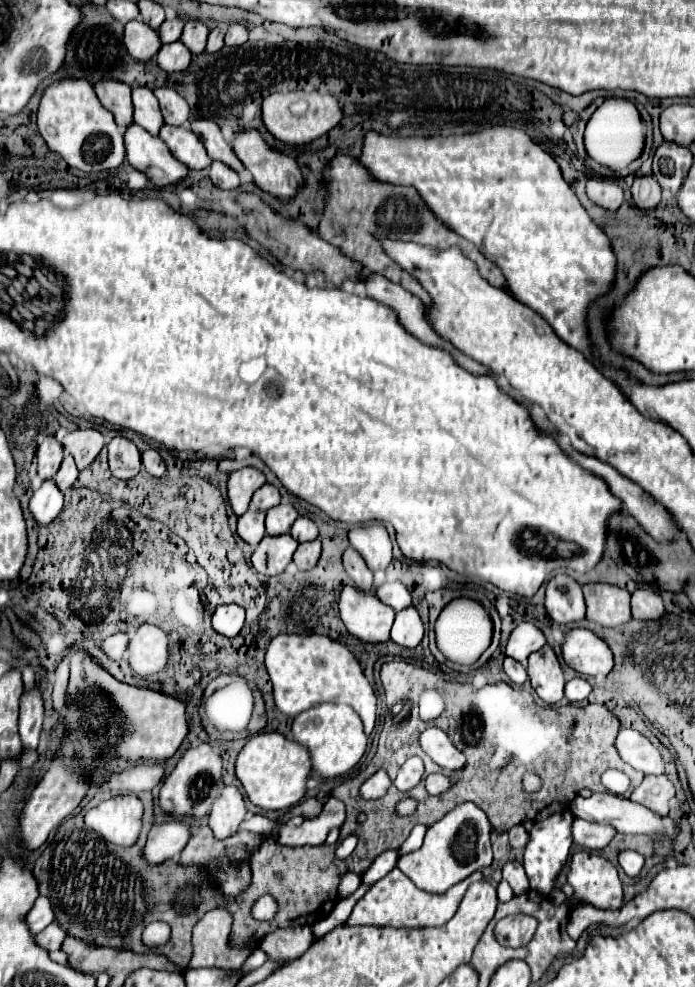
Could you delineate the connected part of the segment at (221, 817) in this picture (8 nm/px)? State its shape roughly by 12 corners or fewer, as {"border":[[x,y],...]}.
{"border":[[233,785],[223,787],[209,817],[217,839],[237,831],[245,799]]}

